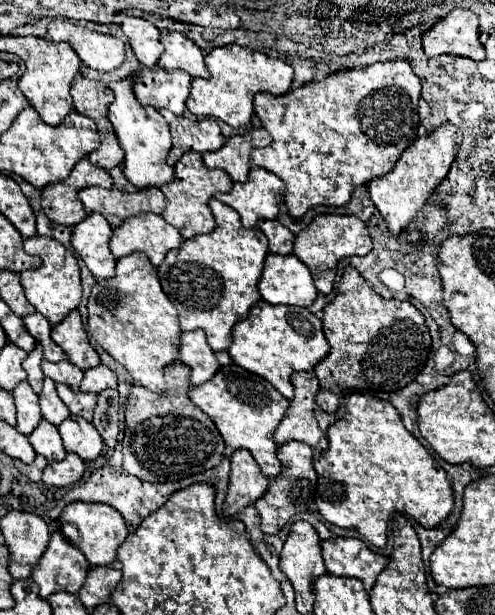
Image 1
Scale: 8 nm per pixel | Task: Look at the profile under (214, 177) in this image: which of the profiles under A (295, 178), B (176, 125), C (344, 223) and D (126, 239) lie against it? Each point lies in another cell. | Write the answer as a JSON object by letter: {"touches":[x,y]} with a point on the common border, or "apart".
{"A":"apart","B":{"touches":[193,151]},"C":"apart","D":{"touches":[171,226]}}

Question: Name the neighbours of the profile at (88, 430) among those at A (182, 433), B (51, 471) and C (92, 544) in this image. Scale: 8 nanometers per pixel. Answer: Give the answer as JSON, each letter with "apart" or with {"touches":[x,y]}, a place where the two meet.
{"A":"apart","B":{"touches":[78,456]},"C":"apart"}

